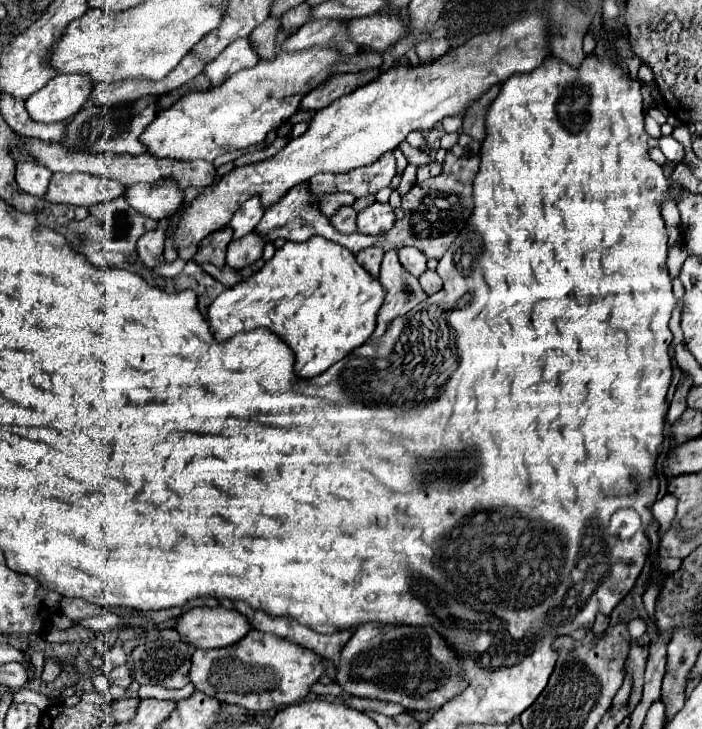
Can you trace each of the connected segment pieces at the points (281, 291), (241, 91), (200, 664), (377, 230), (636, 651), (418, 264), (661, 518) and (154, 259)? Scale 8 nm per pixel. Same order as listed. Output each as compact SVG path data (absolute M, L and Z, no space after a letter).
M312 236L306 242L286 242L256 274L252 274L248 280L238 282L234 288L226 288L208 308L208 324L212 336L220 342L238 332L252 330L252 326L268 328L290 346L296 358L294 372L300 378L308 380L322 374L354 348L368 342L376 328L376 314L382 302L384 288L380 288L378 278L372 278L356 262L356 256L350 250L336 242L328 242L326 238Z
M310 48L294 54L280 52L274 60L232 74L222 86L206 92L188 92L174 106L160 110L140 134L140 142L154 158L208 160L262 142L272 128L290 118L302 98L330 78L330 66L342 54L334 48Z
M250 630L240 642L218 650L196 650L192 656L190 682L196 690L226 702L238 704L252 712L264 712L276 706L288 706L302 700L312 684L316 684L326 672L318 654L302 648L276 634Z
M374 202L362 212L358 212L358 232L372 234L372 236L386 234L394 226L394 220L396 218L390 204Z
M632 642L632 650L628 656L628 666L626 672L634 676L634 688L630 694L630 704L634 706L640 696L642 696L642 686L644 686L644 666L646 666L646 658L648 658L648 648L646 646L638 646L636 642Z
M404 248L404 250L400 250L398 252L398 260L414 276L420 276L426 270L426 258L416 248Z
M666 494L662 500L654 502L652 504L652 516L660 522L660 536L668 530L668 526L672 524L674 520L674 514L676 514L676 498L672 498L670 494Z
M156 228L144 236L140 236L136 244L136 252L144 266L156 268L158 264L164 262L164 228Z

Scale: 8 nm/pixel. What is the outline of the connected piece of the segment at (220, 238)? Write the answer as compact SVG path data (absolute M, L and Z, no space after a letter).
M224 228L218 230L216 234L210 234L208 238L204 238L204 242L200 242L200 250L194 256L194 262L204 264L210 262L214 266L224 266L224 256L226 256L226 248L232 242L232 228Z

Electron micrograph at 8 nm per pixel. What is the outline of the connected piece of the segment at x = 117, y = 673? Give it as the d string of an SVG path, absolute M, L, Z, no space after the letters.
M116 666L110 672L110 684L118 684L118 686L128 688L130 682L132 682L132 672L128 670L128 666Z

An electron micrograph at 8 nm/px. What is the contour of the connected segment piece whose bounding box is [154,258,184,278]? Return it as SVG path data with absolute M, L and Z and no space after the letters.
M178 258L176 262L172 262L172 264L168 264L168 262L164 262L162 266L158 266L154 272L156 274L160 274L160 276L164 276L164 278L174 278L176 276L176 272L178 270L182 270L184 268L184 262Z

